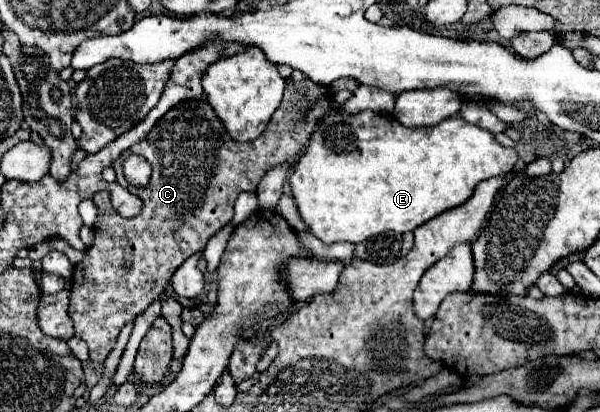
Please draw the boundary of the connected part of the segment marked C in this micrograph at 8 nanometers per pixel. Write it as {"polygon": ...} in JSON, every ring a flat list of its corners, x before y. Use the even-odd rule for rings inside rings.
{"polygon":[[294,70,292,76,286,80,284,96,294,96,294,100,298,100,298,102,290,102,290,104,280,106,272,114,266,130,252,142,236,142,228,134,222,120,216,116,214,108,210,106,210,102,206,98,184,100,182,104,190,104,190,108,174,106,172,110,168,110,154,124,154,128,148,132,148,136,144,140,140,140,132,148,124,150,112,162,112,166,116,170,116,182,120,186,124,186,126,190,134,192,136,196,140,196,144,202,144,208,134,218,122,218,112,208,106,190,94,194,94,204,100,210,98,220,94,224,96,238,94,238,94,244,86,250,86,258,74,266,72,288,70,288,72,294,70,294,70,308,68,308,68,316,74,322,74,336,88,344,92,362,102,364,106,360,106,356,110,354,110,350,114,348,114,344,118,340,120,330,128,322,132,322,142,310,146,310,148,304,164,292,164,286,170,282,174,270,184,260,188,260,196,252,202,252,206,248,206,242,218,230,222,230,222,226,226,226,232,220,234,202,236,202,240,192,256,192,260,178,268,170,272,170,274,166,288,166,288,168,294,166,296,156,306,146,306,138,310,136,310,130,314,130,314,122,332,104,332,92,330,92,330,100,328,100,328,92,330,92,328,86,316,84,306,74],[130,154,144,156,152,164,152,178,142,188,132,186,124,178,122,164]]}

